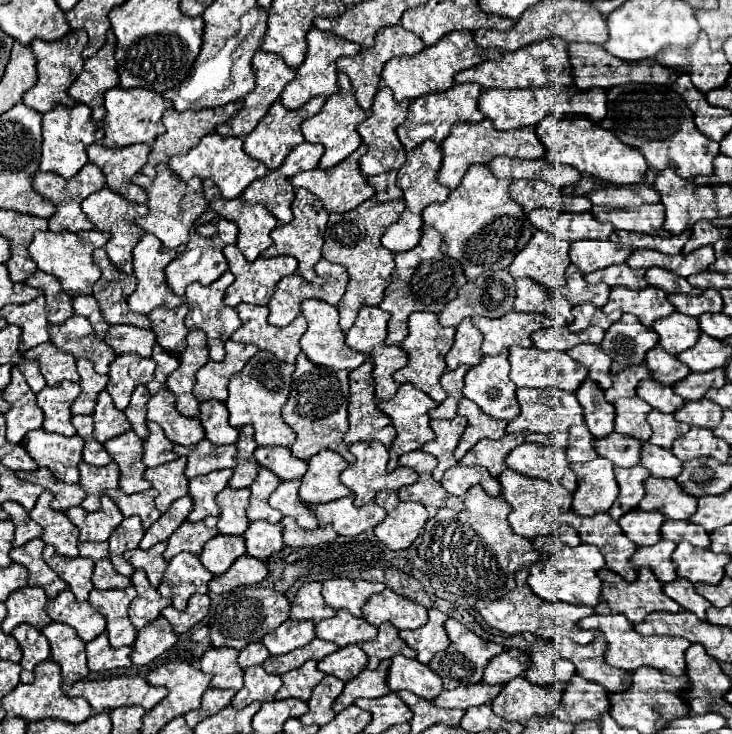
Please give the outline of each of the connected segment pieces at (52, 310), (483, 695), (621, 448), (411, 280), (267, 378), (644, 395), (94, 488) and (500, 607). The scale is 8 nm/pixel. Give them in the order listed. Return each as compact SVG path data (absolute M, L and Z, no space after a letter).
M36 272L26 280L28 286L40 288L46 296L46 310L48 310L48 322L50 324L64 324L72 314L72 298L60 288L58 278L46 272Z
M486 682L472 684L472 686L460 686L454 690L444 690L434 704L440 708L462 708L468 710L470 706L482 706L482 704L492 704L492 700L500 694L502 686L490 686Z
M612 432L606 438L596 438L594 448L598 456L608 458L614 466L630 468L640 462L640 442L636 438L630 438L626 434Z
M426 228L428 232L422 234L420 244L414 250L394 254L394 274L392 274L392 284L384 292L384 300L380 304L382 310L390 314L388 320L388 336L384 344L400 344L404 340L406 332L406 322L412 312L434 312L440 314L444 306L456 296L456 290L466 284L466 276L462 272L462 266L454 260L442 254L440 250L440 236L436 230Z
M258 352L242 372L238 372L230 382L230 396L226 400L226 406L230 410L230 426L240 428L244 424L250 424L254 428L254 440L258 446L284 446L290 448L296 440L296 434L292 428L286 426L282 420L282 406L288 400L288 394L292 390L292 374L296 366L288 362L276 360L268 352Z
M656 380L640 382L636 392L644 402L648 402L652 408L660 412L674 412L684 404L684 400L672 390L672 386L664 386Z
M80 462L78 470L80 470L80 488L88 494L86 500L82 502L82 508L88 512L96 512L100 508L100 498L102 498L104 490L118 488L120 470L114 462L110 462L108 466L102 466L102 468Z
M526 568L518 570L516 572L516 588L510 590L504 598L494 600L494 602L484 602L484 600L476 602L476 610L480 612L480 616L484 618L484 622L490 628L500 630L508 636L530 632L534 636L542 636L542 638L550 638L550 640L572 638L580 644L586 644L596 636L596 630L580 630L580 628L576 630L576 622L594 614L594 608L574 606L574 604L564 604L564 602L544 602L530 590L530 586L526 584L526 578L528 578L528 570Z

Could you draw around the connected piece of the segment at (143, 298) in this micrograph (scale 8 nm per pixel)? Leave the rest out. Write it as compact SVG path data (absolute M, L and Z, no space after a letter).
M144 234L142 238L140 238L140 242L136 244L136 248L134 248L134 274L136 274L136 278L138 278L138 286L136 286L136 290L130 294L130 298L128 298L128 306L130 306L130 310L134 310L134 312L138 312L138 314L150 314L154 308L158 308L158 306L168 306L168 308L176 308L176 306L180 306L180 304L184 304L186 302L186 298L182 296L176 296L172 290L170 290L170 286L168 286L168 282L166 282L166 274L164 274L164 268L178 256L178 254L182 254L186 250L186 246L182 244L182 246L178 246L178 248L166 248L166 246L162 246L162 242L160 240L156 240L152 234Z

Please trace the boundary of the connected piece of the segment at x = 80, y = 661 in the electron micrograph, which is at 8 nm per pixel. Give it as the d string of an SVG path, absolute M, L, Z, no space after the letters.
M48 624L42 628L42 634L50 642L52 660L62 666L62 682L66 688L72 684L84 680L88 676L86 666L86 650L84 642L76 636L76 630L72 630L66 624Z

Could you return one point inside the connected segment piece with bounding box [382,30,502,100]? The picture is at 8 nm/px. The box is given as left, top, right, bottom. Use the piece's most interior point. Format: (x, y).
(432, 70)

